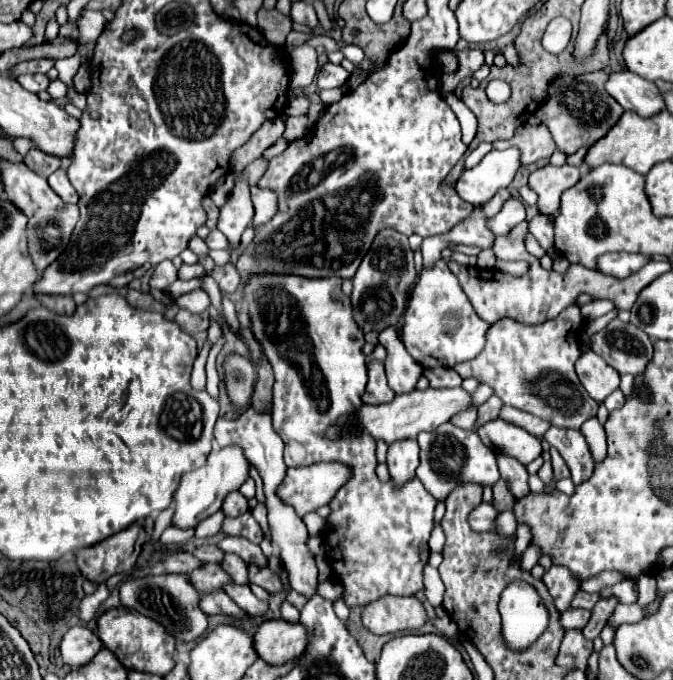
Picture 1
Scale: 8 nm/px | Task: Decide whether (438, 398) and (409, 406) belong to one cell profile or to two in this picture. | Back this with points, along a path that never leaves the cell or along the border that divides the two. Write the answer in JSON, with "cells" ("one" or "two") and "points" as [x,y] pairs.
{"cells":"one","points":[[423,408]]}

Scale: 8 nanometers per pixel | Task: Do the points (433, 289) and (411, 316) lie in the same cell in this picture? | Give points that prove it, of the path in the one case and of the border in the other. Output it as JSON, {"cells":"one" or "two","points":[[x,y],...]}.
{"cells":"one","points":[[416,323]]}

